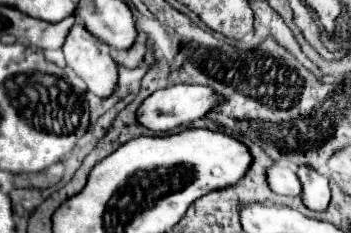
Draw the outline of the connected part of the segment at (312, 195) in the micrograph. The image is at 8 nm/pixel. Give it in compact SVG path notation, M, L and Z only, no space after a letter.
M300 167L298 179L302 183L302 203L316 213L324 213L330 203L330 187L328 179L310 167Z

